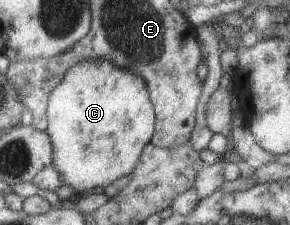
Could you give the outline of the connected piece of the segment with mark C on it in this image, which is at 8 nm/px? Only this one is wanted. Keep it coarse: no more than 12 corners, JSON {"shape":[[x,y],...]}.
{"shape":[[100,58],[48,101],[54,166],[85,195],[155,137],[146,79]]}

